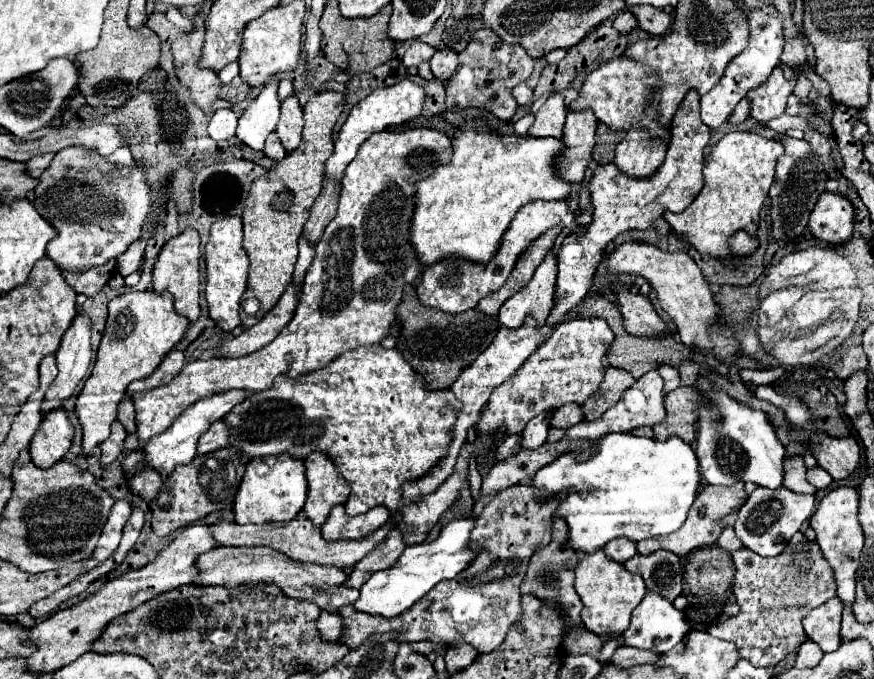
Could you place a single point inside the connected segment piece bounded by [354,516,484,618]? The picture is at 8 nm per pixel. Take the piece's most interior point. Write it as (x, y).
(388, 593)

